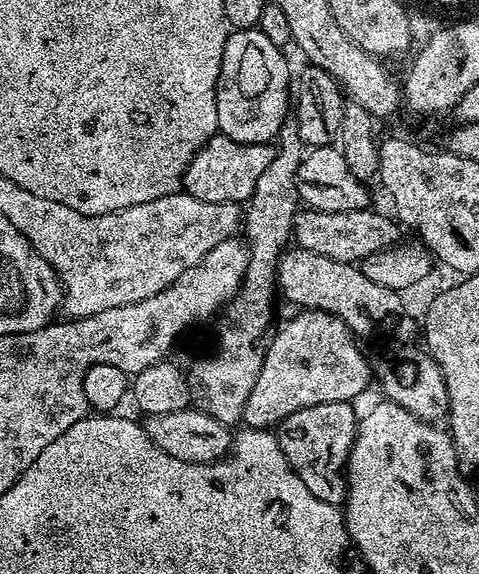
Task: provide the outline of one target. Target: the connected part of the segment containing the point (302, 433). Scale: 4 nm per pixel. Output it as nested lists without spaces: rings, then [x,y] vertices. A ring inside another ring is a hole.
[[[324,402],[320,406],[308,406],[304,410],[285,416],[277,425],[276,435],[284,458],[292,470],[320,498],[320,502],[338,506],[346,498],[346,463],[350,461],[350,451],[354,445],[354,435],[358,432],[359,413],[354,413],[355,405],[344,402]]]

